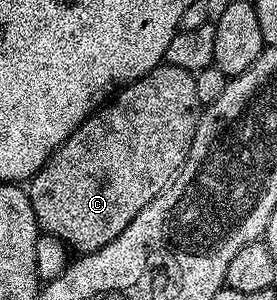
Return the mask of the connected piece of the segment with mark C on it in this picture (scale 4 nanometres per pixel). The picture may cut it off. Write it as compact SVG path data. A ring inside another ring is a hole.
M161 63L154 66L144 77L138 78L138 80L132 82L130 85L123 86L111 100L101 104L99 108L89 113L88 118L52 152L52 156L49 157L48 162L27 182L26 192L30 203L34 207L34 215L36 216L36 221L40 224L41 230L45 234L60 238L68 246L69 250L75 251L80 255L94 253L97 249L103 247L107 241L112 241L118 235L122 235L122 231L131 223L134 215L138 215L138 211L142 211L142 207L146 207L146 203L154 200L168 186L169 181L173 180L176 174L180 172L180 168L184 165L184 160L187 159L188 152L192 146L194 131L196 130L196 124L200 121L201 112L202 104L198 99L195 76L182 67L174 67L167 63Z

